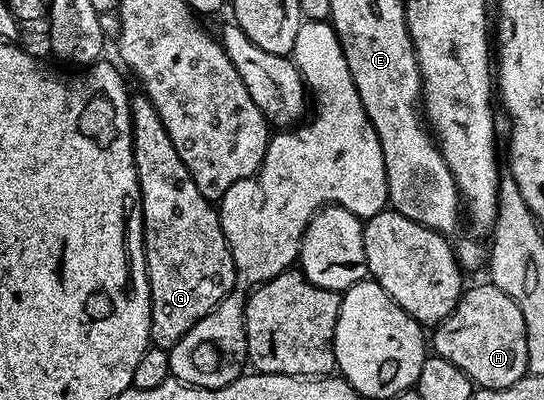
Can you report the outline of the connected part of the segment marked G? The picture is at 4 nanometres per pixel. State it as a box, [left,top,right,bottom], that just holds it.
[131,93,237,349]

